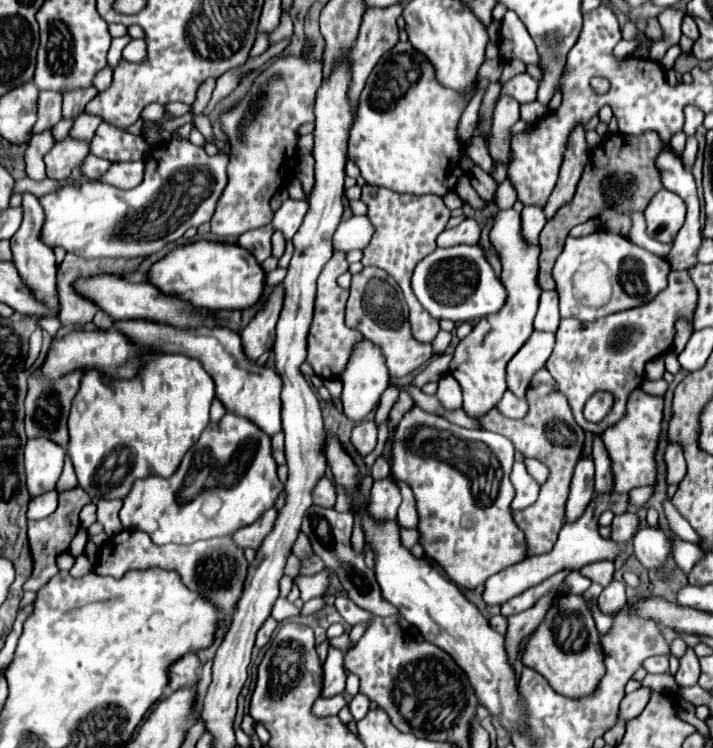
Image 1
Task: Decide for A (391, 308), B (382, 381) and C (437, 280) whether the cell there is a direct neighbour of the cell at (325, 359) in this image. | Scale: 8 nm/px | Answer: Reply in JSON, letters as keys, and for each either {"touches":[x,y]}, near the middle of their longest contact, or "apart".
{"A":{"touches":[344,317]},"B":{"touches":[350,356]},"C":"apart"}

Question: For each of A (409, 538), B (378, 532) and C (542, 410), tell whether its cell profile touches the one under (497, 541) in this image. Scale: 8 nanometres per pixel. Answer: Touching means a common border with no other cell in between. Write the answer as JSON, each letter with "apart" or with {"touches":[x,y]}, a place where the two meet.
{"A":{"touches":[419,535]},"B":{"touches":[443,572]},"C":{"touches":[520,530]}}

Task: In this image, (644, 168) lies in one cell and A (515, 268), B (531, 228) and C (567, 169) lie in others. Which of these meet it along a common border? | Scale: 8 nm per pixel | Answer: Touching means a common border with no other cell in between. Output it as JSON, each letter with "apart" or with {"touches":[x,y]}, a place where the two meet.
{"A":{"touches":[538,269]},"B":{"touches":[540,233]},"C":{"touches":[575,188]}}

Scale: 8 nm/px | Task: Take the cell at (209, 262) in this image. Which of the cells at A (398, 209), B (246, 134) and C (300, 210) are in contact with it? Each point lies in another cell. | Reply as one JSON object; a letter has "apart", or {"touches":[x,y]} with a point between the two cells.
{"A":"apart","B":{"touches":[219,237]},"C":"apart"}

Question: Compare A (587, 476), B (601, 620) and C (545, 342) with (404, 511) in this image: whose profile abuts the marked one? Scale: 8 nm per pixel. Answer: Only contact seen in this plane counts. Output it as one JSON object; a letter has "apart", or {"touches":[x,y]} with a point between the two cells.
{"A":"apart","B":"apart","C":"apart"}

